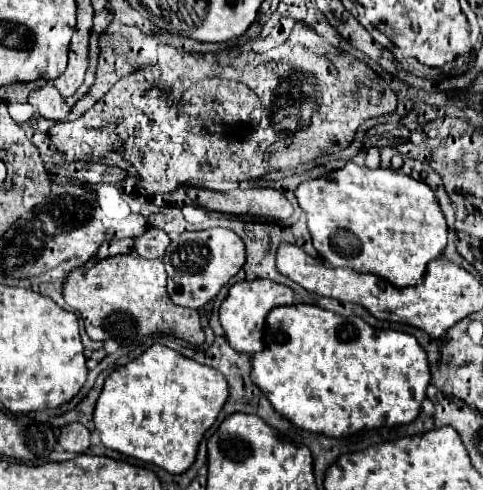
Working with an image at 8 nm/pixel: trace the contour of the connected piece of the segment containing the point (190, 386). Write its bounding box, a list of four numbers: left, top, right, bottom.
[95,344,227,474]

